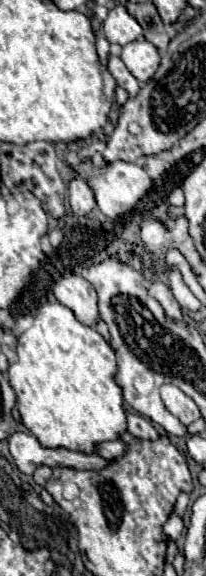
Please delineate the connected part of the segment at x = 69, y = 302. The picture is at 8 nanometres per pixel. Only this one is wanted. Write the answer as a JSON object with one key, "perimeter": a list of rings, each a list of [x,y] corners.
{"perimeter":[[[63,275],[53,285],[53,295],[59,303],[69,307],[77,319],[85,325],[93,325],[99,319],[97,313],[97,293],[91,283],[87,283],[81,275]]]}

